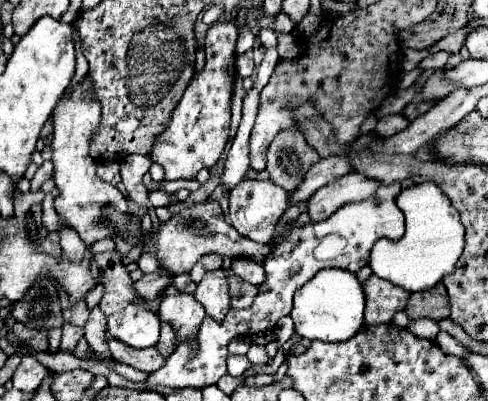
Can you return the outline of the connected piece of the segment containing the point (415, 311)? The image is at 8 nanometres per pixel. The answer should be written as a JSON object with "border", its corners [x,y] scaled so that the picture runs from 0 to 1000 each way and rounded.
{"border":[[[898,706],[869,731],[844,731],[828,776],[844,800],[865,791],[877,791],[889,800],[914,796],[922,786],[922,766],[918,766],[918,736],[914,736],[910,706]]]}

